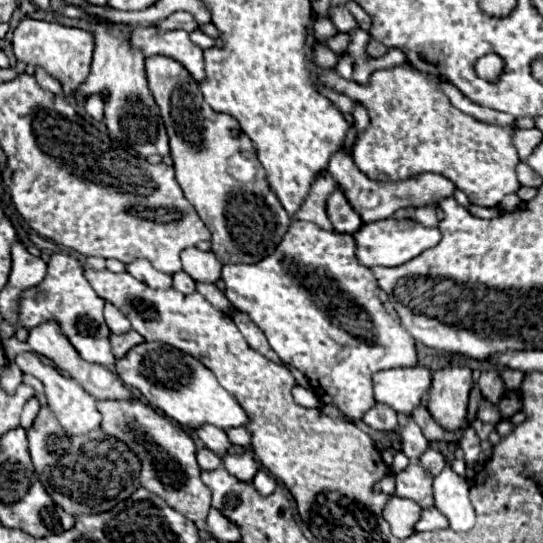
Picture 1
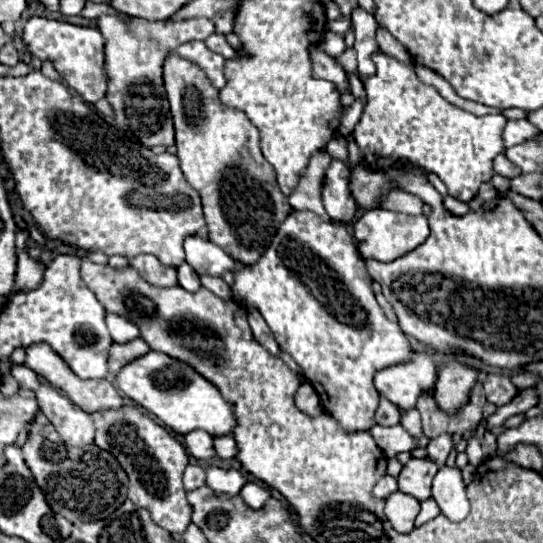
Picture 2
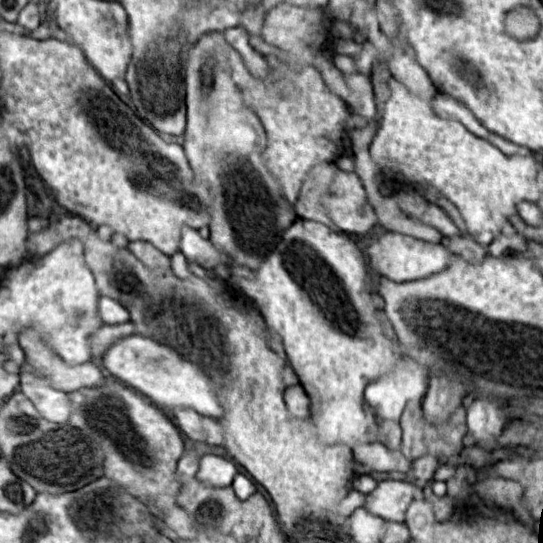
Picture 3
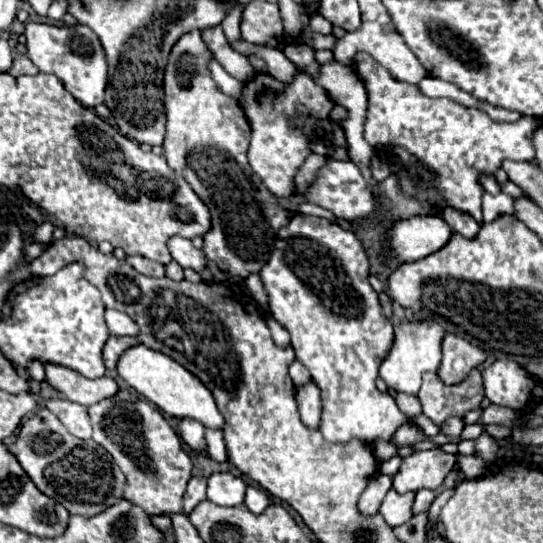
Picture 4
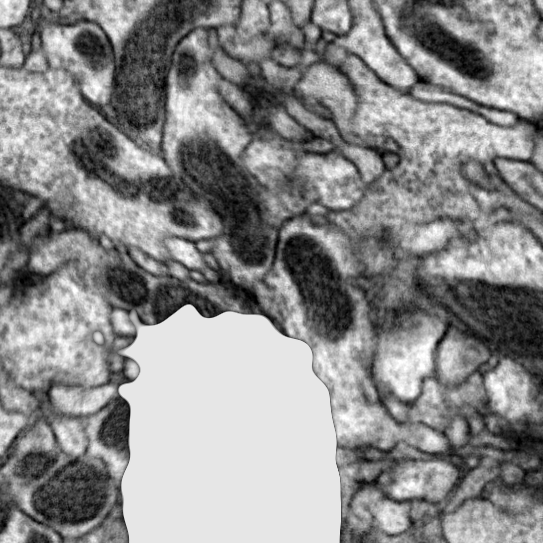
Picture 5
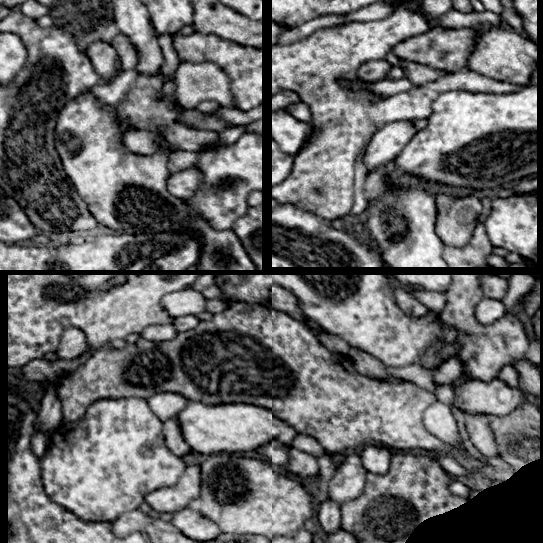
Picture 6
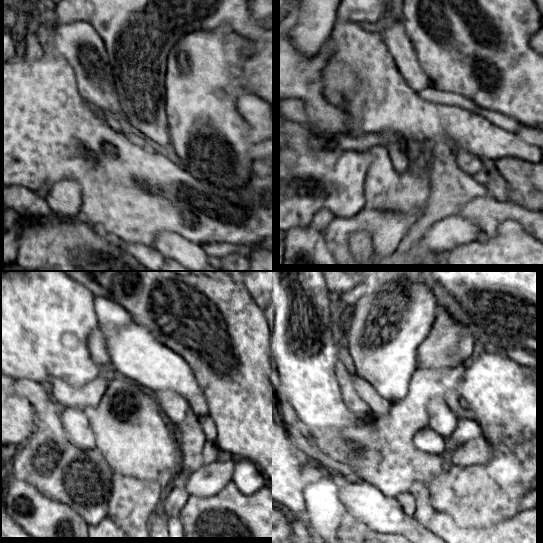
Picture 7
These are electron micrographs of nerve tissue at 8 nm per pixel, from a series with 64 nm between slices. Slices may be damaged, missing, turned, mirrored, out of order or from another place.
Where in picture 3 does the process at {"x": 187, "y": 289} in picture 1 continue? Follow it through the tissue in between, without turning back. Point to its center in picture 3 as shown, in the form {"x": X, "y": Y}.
{"x": 179, "y": 264}

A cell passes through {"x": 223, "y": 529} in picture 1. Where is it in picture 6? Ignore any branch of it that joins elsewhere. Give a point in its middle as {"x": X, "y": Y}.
{"x": 342, "y": 542}

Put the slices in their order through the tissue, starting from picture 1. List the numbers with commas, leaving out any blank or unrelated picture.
1, 2, 3, 4, 5, 6, 7

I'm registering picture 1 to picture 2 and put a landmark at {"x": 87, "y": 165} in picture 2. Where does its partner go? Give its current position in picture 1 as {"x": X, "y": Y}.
{"x": 78, "y": 174}

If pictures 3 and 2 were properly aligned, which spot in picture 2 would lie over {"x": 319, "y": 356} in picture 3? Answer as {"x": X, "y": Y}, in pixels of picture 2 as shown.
{"x": 322, "y": 352}

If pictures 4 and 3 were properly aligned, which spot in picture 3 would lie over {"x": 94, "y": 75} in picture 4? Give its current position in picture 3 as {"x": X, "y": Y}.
{"x": 119, "y": 53}

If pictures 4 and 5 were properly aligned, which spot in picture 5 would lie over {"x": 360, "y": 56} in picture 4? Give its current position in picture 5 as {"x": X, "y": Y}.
{"x": 350, "y": 59}

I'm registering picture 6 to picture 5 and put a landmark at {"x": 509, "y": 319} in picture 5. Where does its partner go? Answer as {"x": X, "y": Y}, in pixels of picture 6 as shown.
{"x": 481, "y": 167}

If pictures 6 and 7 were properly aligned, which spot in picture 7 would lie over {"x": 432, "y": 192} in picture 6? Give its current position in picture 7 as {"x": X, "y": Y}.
{"x": 433, "y": 314}

